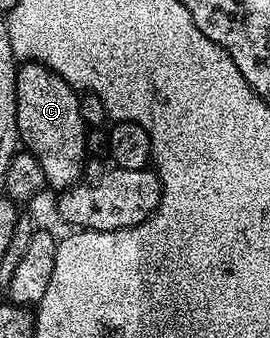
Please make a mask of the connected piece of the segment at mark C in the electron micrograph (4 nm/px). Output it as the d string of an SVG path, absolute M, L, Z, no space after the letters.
M38 60L21 63L16 69L16 134L19 143L38 158L49 189L63 190L81 183L88 146L80 96L77 89Z

